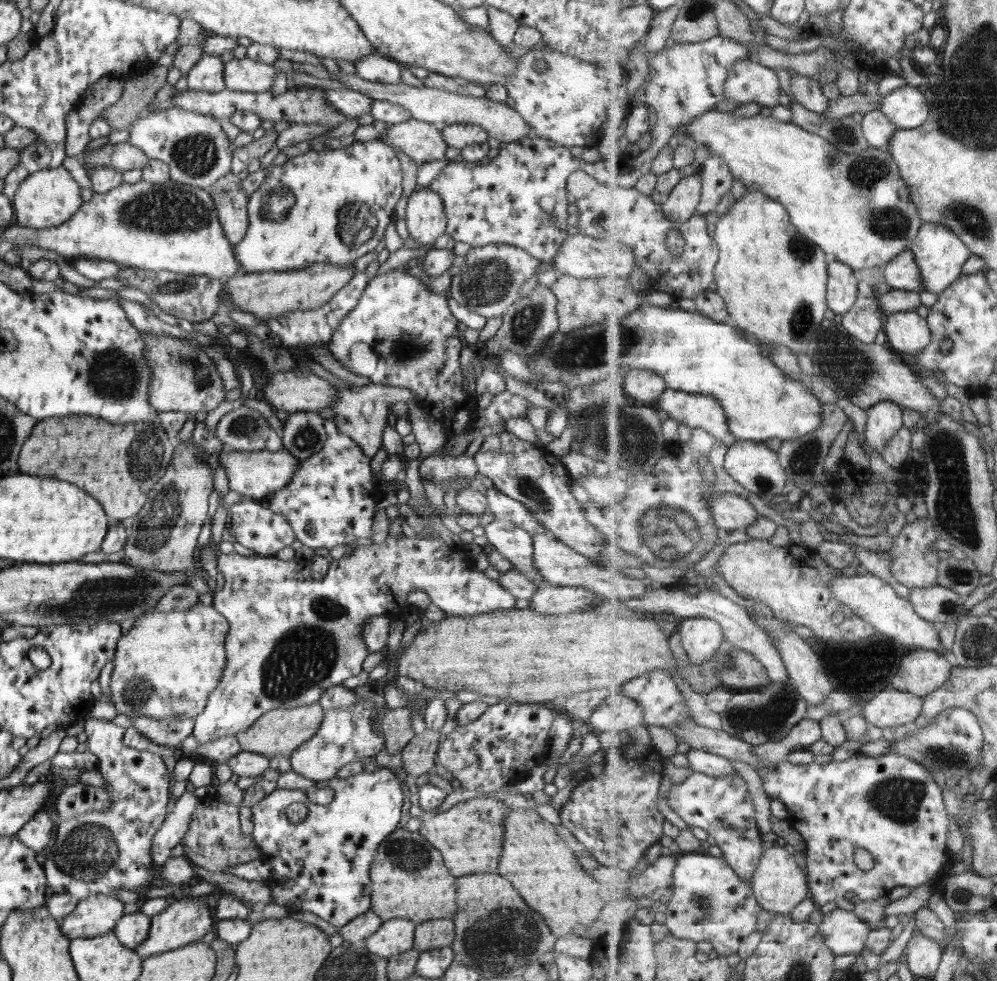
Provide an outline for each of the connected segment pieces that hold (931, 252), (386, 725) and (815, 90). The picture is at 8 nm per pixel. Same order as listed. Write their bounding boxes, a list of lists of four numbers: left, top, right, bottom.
[[911,223,975,292],[380,706,414,754],[792,72,830,115]]

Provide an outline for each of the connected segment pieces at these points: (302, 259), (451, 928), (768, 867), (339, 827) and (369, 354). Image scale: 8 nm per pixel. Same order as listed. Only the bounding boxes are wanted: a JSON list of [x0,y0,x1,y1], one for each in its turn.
[[234,140,402,273],[414,917,455,952],[752,847,812,914],[252,767,405,929],[328,265,478,443]]

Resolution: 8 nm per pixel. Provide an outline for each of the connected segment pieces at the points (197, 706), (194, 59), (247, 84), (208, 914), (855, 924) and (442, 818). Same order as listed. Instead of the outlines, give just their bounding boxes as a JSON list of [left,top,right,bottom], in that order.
[[110,605,229,722],[172,19,206,76],[223,56,277,93],[134,896,214,959],[821,908,874,955],[419,796,513,877]]

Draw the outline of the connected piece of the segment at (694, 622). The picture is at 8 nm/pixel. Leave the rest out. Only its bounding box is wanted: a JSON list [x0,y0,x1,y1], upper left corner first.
[680,616,727,664]

